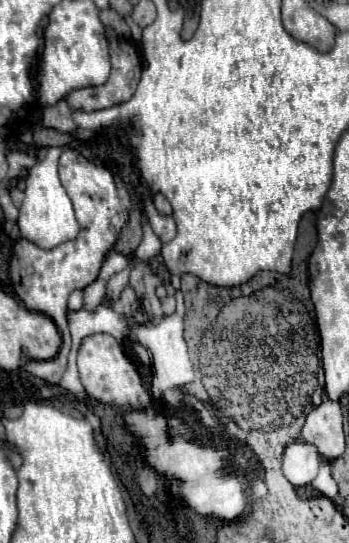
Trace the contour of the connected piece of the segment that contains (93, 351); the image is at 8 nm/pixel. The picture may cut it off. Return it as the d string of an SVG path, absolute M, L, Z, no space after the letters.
M97 333L97 335L85 337L83 345L79 349L77 367L79 367L81 383L93 399L97 399L105 405L115 405L115 407L133 407L133 409L151 407L151 397L143 389L139 373L135 371L133 363L125 357L121 343L117 339L113 339L111 335Z

